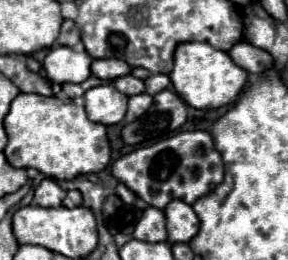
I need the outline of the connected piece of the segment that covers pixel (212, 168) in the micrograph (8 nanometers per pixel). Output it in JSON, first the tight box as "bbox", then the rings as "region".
{"bbox":[112,131,224,209],"region":[[[182,131],[168,139],[162,139],[150,147],[140,147],[112,165],[112,175],[130,187],[148,205],[164,209],[170,199],[182,199],[194,203],[210,193],[210,187],[218,185],[224,177],[222,159],[214,149],[214,141],[206,131]]]}

